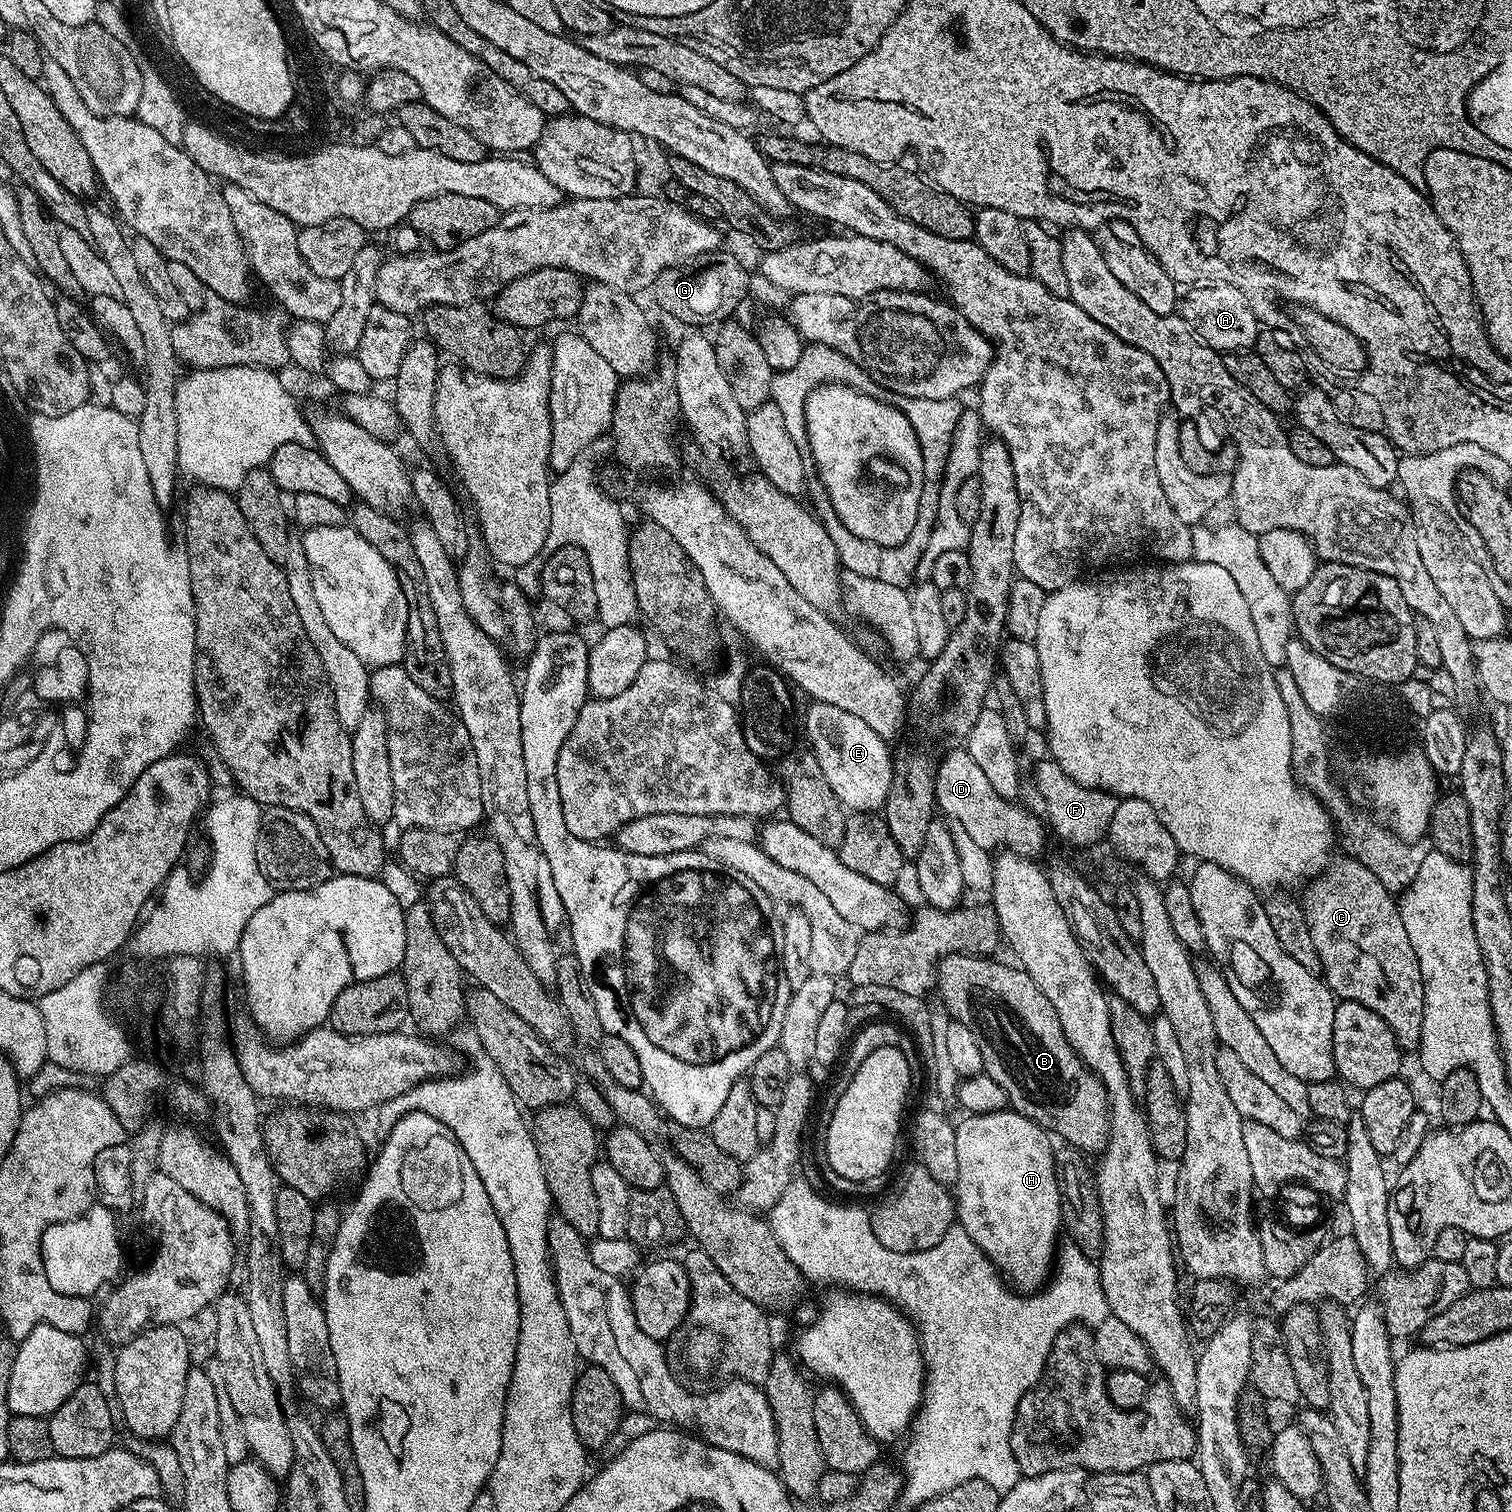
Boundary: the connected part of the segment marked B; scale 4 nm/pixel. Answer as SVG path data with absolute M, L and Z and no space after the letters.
M965 952L950 954L937 967L935 991L940 992L940 1000L949 1012L949 1017L974 1030L978 1042L984 1048L984 1072L994 1078L1002 1090L1006 1090L1009 1105L1015 1111L1033 1120L1053 1137L1061 1136L1064 1139L1061 1141L1067 1147L1077 1148L1085 1154L1104 1151L1110 1134L1106 1090L1070 1046L1050 998L1038 990L1023 968L1011 968L987 956L968 956Z

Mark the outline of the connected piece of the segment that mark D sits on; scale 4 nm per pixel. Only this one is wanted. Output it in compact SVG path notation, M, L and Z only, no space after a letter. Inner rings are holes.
M960 746L953 748L956 748L953 752L946 753L944 757L941 755L936 765L936 808L944 811L943 815L948 820L962 822L978 846L1017 852L1019 856L1029 858L1039 857L1044 848L1045 821L1027 812L1020 802L999 796L968 751Z

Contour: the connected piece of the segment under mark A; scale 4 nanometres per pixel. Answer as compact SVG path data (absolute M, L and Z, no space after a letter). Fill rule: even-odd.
M1219 282L1193 285L1185 292L1180 300L1179 315L1212 349L1225 354L1255 347L1260 333L1260 320L1244 292Z

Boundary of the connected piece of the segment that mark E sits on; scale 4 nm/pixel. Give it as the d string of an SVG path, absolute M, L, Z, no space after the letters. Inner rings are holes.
M819 702L809 705L804 712L804 732L812 743L811 755L818 758L818 766L822 766L826 782L830 782L830 790L834 790L840 803L853 813L872 814L883 809L892 781L894 759L893 753L888 753L889 741L874 734L862 718L846 714L846 710L838 710L838 706Z

